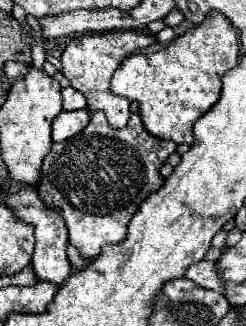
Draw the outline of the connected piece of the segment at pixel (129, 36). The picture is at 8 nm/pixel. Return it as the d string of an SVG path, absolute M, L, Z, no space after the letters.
M108 31L108 33L94 33L94 35L90 33L90 35L74 37L62 53L62 65L64 65L62 73L70 79L74 89L86 95L88 111L104 111L112 127L124 127L128 121L130 101L110 91L112 73L118 69L124 57L128 57L132 51L140 49L142 45L152 45L154 41L156 37L150 35L148 31L112 31L112 33Z

